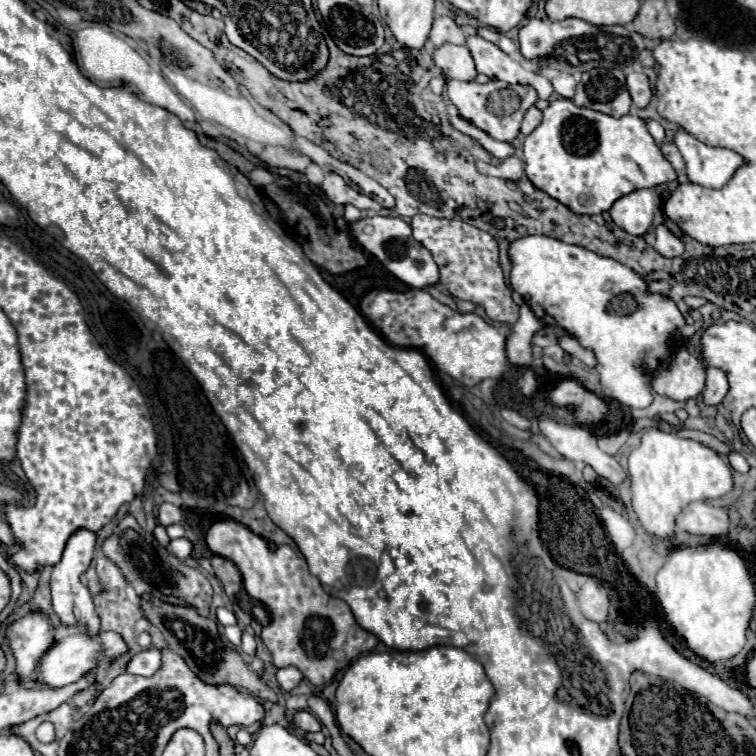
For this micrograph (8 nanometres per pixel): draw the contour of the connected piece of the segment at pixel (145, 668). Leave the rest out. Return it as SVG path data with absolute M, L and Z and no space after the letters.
M144 649L134 653L134 657L126 665L126 673L130 675L152 675L160 667L160 651L158 649Z

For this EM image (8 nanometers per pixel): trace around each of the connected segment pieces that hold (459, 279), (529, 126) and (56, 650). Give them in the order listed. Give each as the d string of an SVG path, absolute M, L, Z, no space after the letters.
M414 215L410 225L414 239L432 253L434 263L440 269L440 283L454 297L482 305L488 317L496 323L514 325L518 321L519 306L512 301L512 291L504 283L498 261L498 241L490 233L464 221L436 219L430 215Z
M530 107L524 115L524 119L522 119L522 129L520 131L524 135L530 135L540 125L540 121L542 121L542 111L538 107Z
M60 629L56 641L52 643L52 649L48 649L48 653L44 653L40 657L32 677L42 687L64 687L64 685L78 681L82 675L86 675L102 659L106 661L106 657L118 657L124 651L126 651L126 645L124 645L122 637L116 633L100 633L98 637L90 637L84 631Z

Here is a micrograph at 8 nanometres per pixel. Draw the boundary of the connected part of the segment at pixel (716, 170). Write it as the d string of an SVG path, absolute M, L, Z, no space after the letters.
M684 129L674 133L674 143L686 161L688 179L710 189L724 187L734 171L742 165L742 157L738 153L704 145Z

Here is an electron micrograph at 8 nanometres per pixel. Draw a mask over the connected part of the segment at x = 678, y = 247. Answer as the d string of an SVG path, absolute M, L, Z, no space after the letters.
M662 223L656 227L656 245L654 245L656 251L660 251L664 257L676 257L676 255L682 255L684 251L684 245L682 241L668 231L668 227Z

